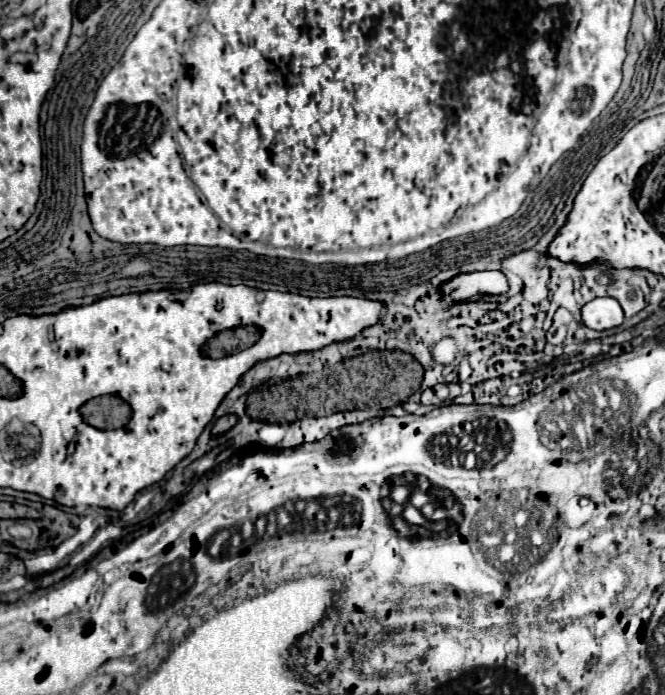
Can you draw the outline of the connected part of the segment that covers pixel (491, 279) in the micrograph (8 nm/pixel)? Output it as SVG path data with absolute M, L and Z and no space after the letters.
M475 271L475 273L459 273L449 281L439 285L443 299L451 299L457 303L481 301L483 295L503 295L507 293L509 283L501 271Z

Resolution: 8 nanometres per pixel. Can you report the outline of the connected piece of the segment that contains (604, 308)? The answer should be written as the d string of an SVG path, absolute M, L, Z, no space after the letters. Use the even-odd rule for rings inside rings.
M599 297L583 307L583 323L589 329L613 329L625 321L621 305L613 297Z

